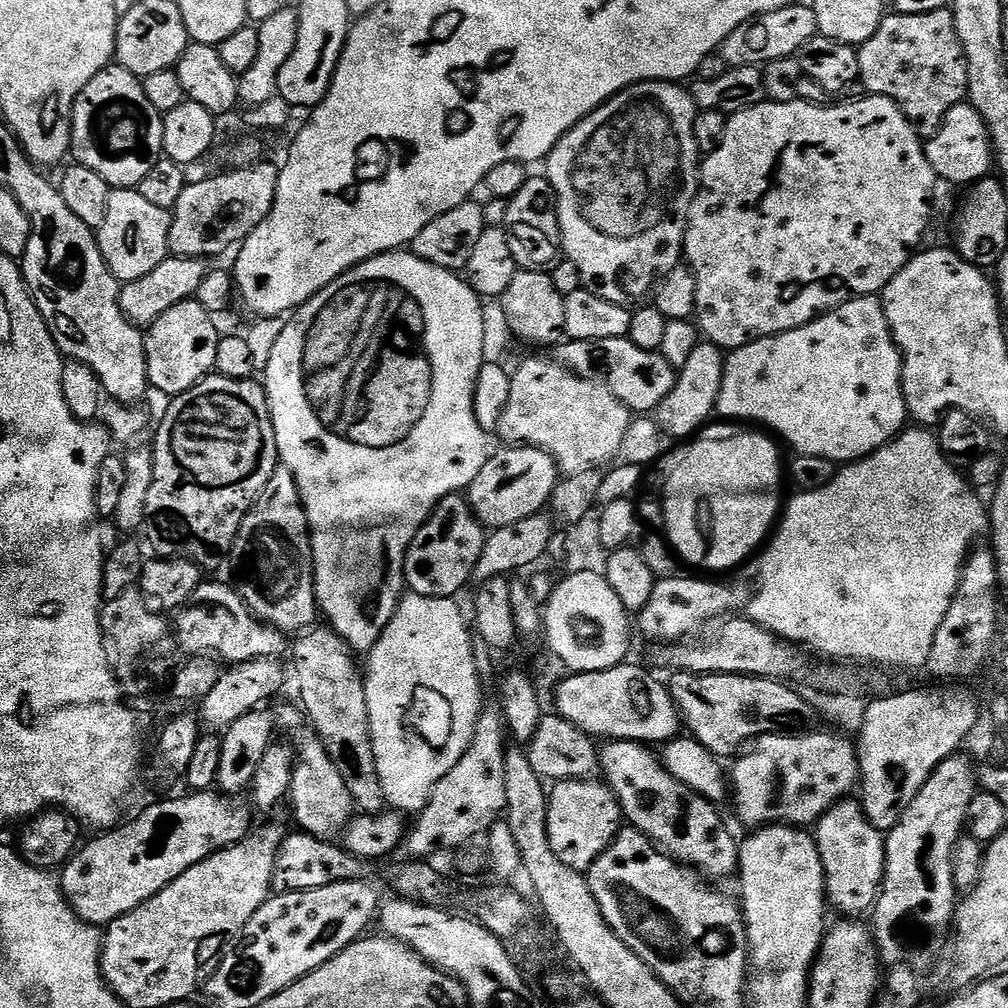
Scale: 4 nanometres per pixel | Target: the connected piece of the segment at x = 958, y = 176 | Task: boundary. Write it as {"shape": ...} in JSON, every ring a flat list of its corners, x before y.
{"shape":[[967,102,954,106,950,114,946,114,936,135,924,144,924,153,937,177,941,181,949,180,952,184,971,186,987,177,994,168,992,139,988,136,986,122,982,122,982,114,978,114,978,110,974,110,974,106]]}

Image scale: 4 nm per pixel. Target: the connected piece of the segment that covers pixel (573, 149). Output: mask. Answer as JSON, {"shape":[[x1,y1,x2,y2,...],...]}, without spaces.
{"shape":[[644,80,641,84,632,84,624,92,610,98,602,106,594,109,589,116,582,118,560,139,559,144,546,157,548,172,546,179,552,187,556,201,556,216,560,220,560,237,564,239,564,255,574,262,580,271,580,283,588,291,598,294,598,298,606,298,606,302,636,306,644,295,651,293,660,281,681,263,684,250,684,232,688,228,688,212,692,208,692,200,698,191,702,154,696,149,694,138,694,122,698,109,692,101,692,93,687,87,671,80]]}

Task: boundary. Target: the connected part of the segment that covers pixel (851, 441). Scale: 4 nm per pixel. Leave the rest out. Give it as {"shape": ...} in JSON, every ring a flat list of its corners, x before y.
{"shape":[[858,296,806,326,731,349,724,361,716,412,728,420,757,420,765,429,773,428,768,430,802,456,851,462,886,446,905,431,910,417,903,396,901,352,888,327,883,303,876,296]]}

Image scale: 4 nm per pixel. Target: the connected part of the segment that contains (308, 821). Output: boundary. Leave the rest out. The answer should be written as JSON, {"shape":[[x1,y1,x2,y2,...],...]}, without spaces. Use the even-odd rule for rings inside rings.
{"shape":[[305,730,297,738,294,752,296,757,292,770,290,805,300,823,297,825,320,840,339,837,354,815,354,803,350,798,350,790,346,790,346,782,342,782,342,774,338,774,334,762,330,762,330,754,326,754,322,742,311,731]]}

